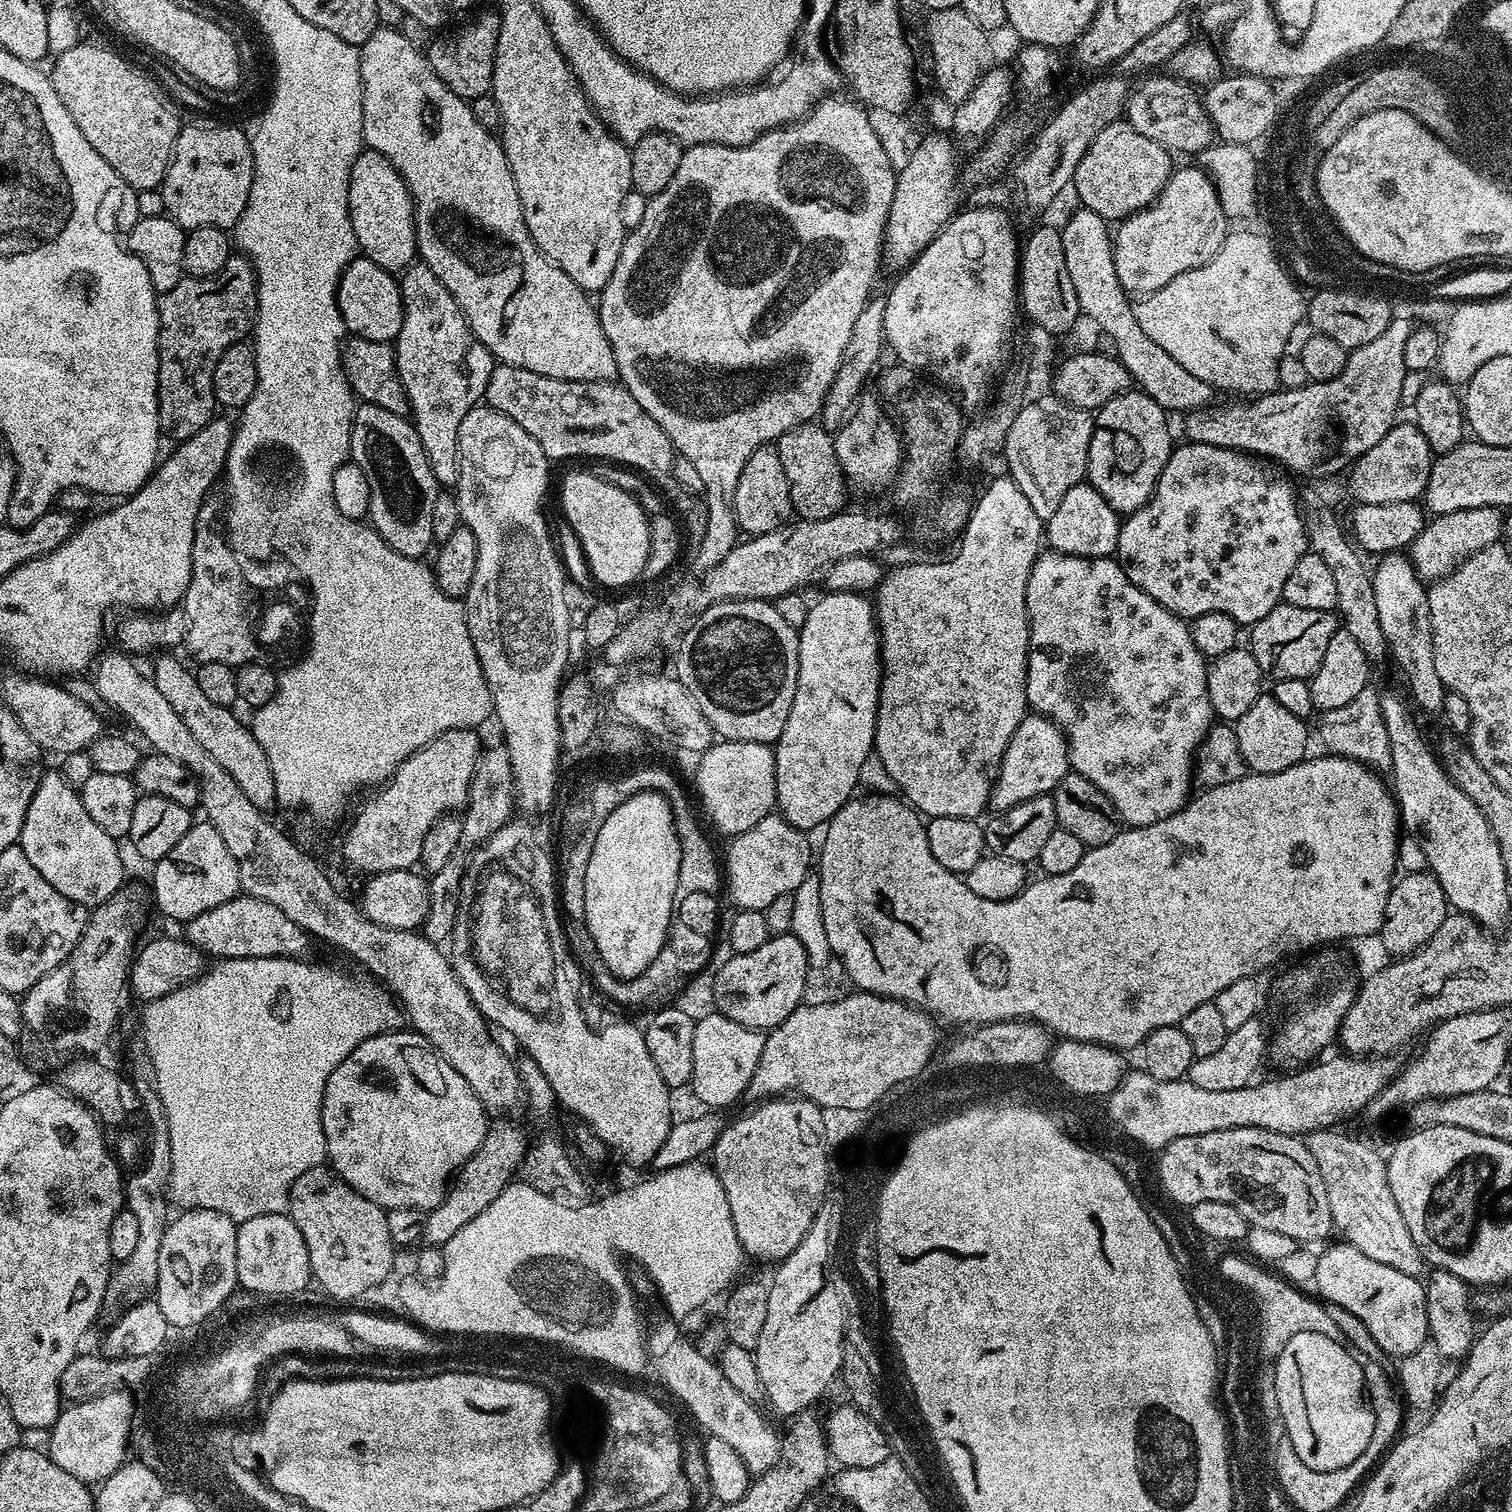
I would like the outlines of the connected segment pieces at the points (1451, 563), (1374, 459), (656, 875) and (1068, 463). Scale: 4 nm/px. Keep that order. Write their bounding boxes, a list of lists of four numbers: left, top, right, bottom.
[[1410,506,1505,582],[1348,422,1434,505],[582,791,680,981],[1002,394,1093,522]]

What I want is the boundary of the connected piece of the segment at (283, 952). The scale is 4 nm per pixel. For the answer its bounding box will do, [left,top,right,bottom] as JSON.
[183,894,310,958]

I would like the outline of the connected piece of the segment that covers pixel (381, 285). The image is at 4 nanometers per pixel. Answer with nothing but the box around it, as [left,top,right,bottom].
[336,254,404,344]

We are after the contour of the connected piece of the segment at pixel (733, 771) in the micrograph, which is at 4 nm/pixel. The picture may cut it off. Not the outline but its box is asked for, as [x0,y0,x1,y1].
[696,739,776,838]

